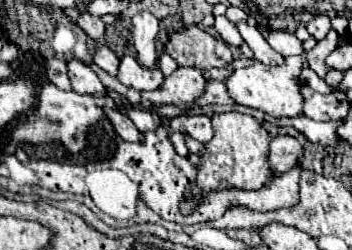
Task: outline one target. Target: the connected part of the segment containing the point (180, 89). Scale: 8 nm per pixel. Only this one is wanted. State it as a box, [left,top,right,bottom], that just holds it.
[141,68,205,106]

